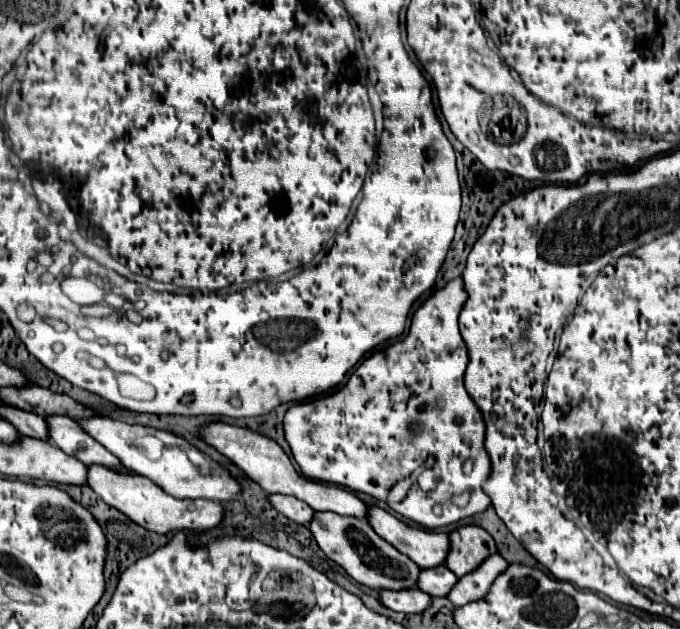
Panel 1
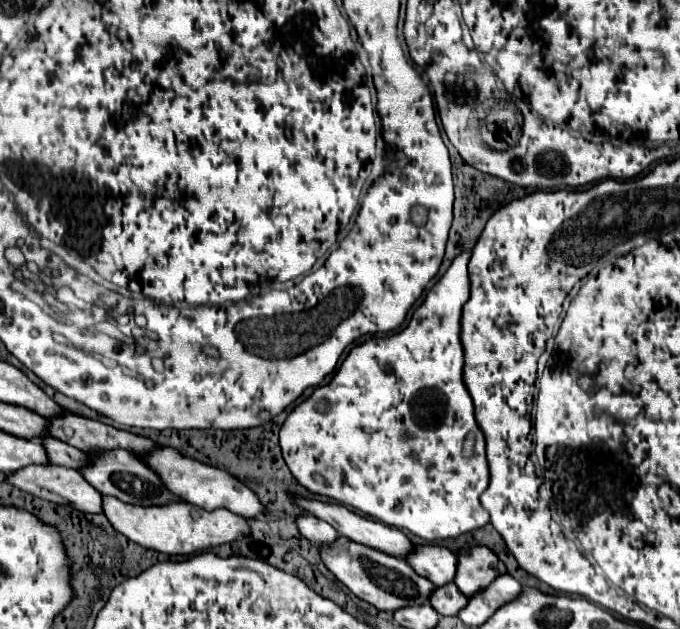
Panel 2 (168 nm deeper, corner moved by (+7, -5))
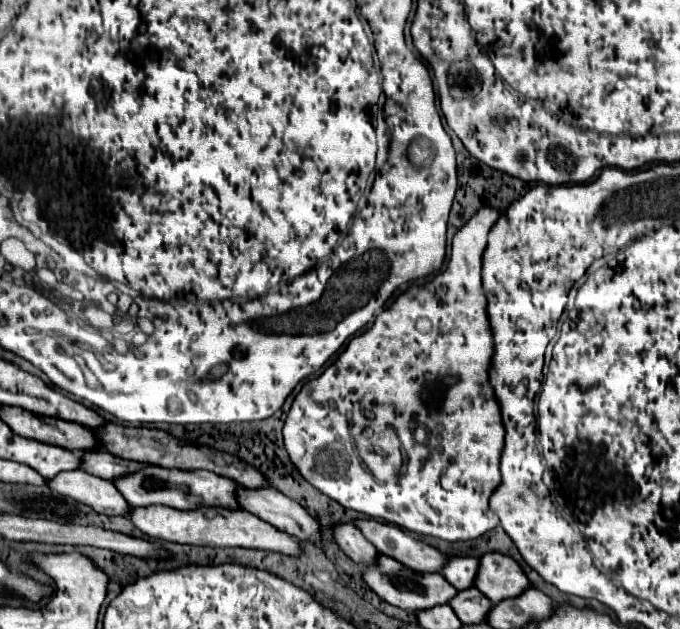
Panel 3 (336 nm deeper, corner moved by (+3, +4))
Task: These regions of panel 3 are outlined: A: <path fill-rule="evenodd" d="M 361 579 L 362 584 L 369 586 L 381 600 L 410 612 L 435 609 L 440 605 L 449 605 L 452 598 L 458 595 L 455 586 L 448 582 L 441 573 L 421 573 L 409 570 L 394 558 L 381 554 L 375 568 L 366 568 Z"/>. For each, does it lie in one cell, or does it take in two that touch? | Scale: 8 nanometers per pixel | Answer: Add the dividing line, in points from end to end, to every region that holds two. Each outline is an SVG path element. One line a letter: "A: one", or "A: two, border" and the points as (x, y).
A: one

